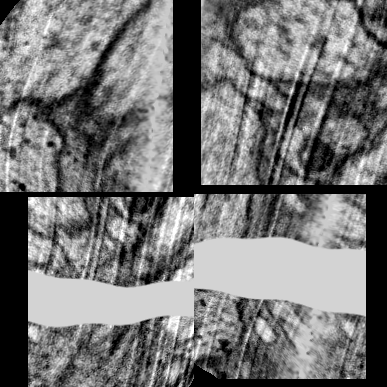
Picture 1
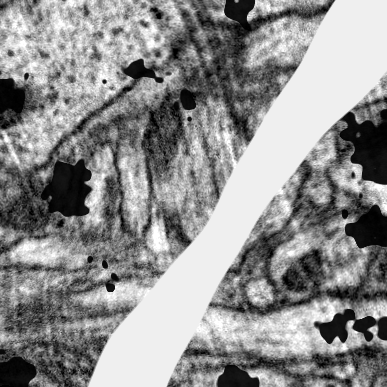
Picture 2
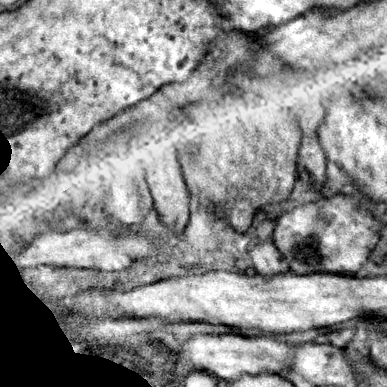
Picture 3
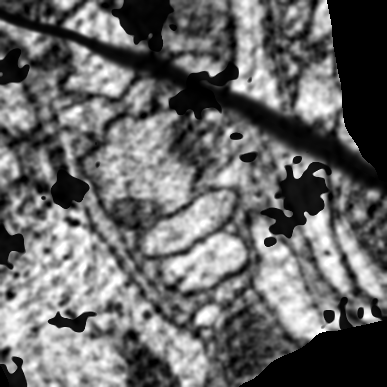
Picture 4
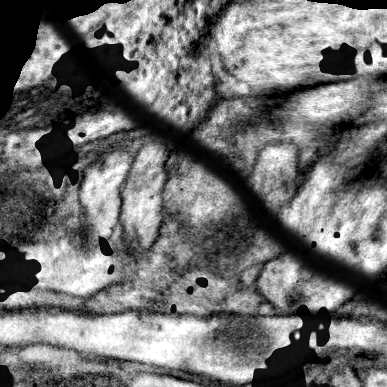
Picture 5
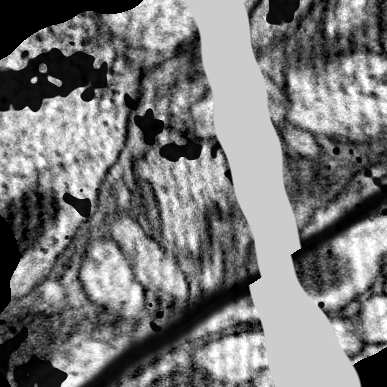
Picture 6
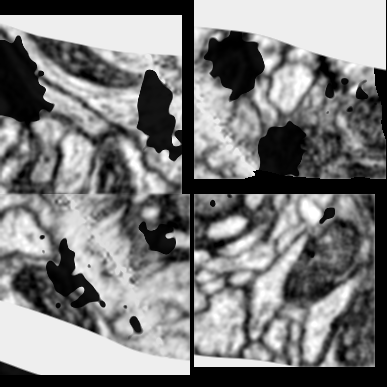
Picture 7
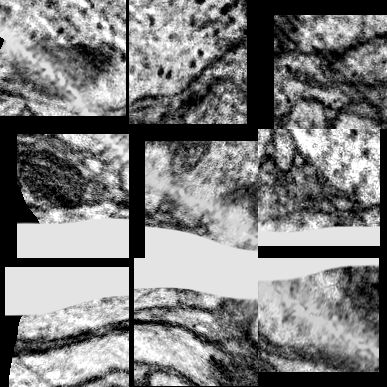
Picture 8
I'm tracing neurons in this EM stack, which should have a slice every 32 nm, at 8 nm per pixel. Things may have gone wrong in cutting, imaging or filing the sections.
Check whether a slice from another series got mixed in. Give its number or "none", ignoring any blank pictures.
7

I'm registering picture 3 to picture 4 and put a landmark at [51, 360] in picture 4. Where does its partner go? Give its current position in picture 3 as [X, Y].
[56, 25]

